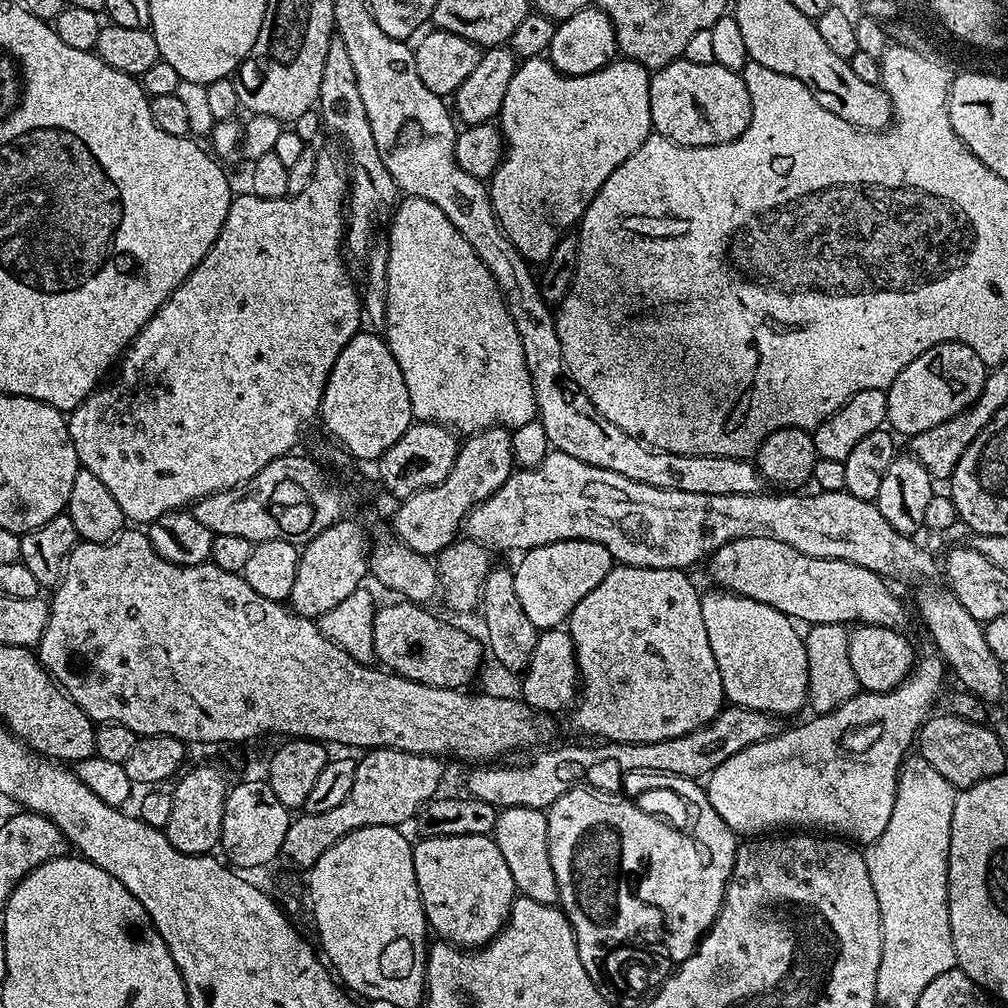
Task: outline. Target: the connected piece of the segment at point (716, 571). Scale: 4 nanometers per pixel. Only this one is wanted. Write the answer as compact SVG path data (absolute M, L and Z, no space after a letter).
M743 536L726 542L712 553L707 564L717 589L732 592L736 596L749 596L754 598L754 602L766 602L766 606L774 606L774 610L792 617L793 621L805 620L812 624L808 626L848 626L855 622L857 625L881 624L884 628L897 630L905 627L904 604L888 589L890 584L885 577L850 562L810 558L794 550L794 546L786 546L786 542L772 540L769 536Z

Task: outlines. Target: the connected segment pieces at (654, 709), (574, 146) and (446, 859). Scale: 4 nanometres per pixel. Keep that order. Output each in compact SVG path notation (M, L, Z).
M613 566L602 582L590 590L576 606L566 620L566 631L572 635L576 650L576 671L582 687L579 689L574 707L571 709L572 724L588 738L599 738L604 742L621 744L622 742L662 742L666 738L678 738L682 734L690 734L704 724L710 723L721 708L725 707L726 697L722 686L722 674L718 670L718 662L714 662L714 650L710 650L710 638L706 638L706 622L702 622L702 606L700 605L701 589L692 585L687 571L679 568L629 568Z
M535 56L529 60L523 61L517 67L514 78L510 78L510 86L506 86L506 98L502 102L502 110L498 117L498 127L502 133L503 152L499 166L492 175L488 184L488 197L492 199L492 209L496 215L496 221L500 223L500 229L508 235L508 240L515 246L525 260L529 262L543 262L550 258L554 246L565 234L579 225L580 219L584 216L584 211L590 206L590 202L598 194L598 190L646 142L646 138L653 135L652 119L650 118L650 72L649 69L643 68L638 62L625 60L623 58L613 59L611 64L605 68L599 68L597 72L582 74L581 76L563 76L552 63L544 56Z
M478 834L426 836L415 841L412 857L414 858L414 874L429 929L435 935L437 932L440 935L437 937L441 941L455 944L461 950L475 950L491 944L504 928L512 904L518 895L516 883L510 875L510 866L506 858L502 858L502 850L498 850L495 839L492 836Z

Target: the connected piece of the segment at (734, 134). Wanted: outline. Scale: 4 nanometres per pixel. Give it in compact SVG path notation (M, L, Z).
M697 62L693 68L674 68L672 64L664 68L668 71L668 88L684 88L684 92L700 92L704 88L704 141L708 144L725 144L736 140L750 126L752 99L750 90L739 72L726 72L721 64Z

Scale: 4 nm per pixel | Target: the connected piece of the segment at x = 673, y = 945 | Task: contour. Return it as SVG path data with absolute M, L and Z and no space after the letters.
M629 772L623 777L623 791L628 791L632 796L645 796L648 804L652 808L661 808L664 812L704 812L696 821L692 828L675 828L672 824L667 824L664 820L659 820L652 812L647 812L644 808L639 808L632 800L620 796L616 792L605 792L597 790L591 786L581 786L562 794L547 809L548 817L548 845L550 846L550 866L554 866L554 878L558 882L558 894L560 895L558 904L568 921L572 924L572 929L576 935L576 945L578 946L578 958L582 958L582 966L586 966L586 974L590 974L590 982L594 986L610 986L624 970L632 970L632 966L650 966L658 970L660 977L664 978L673 971L674 966L680 965L686 959L686 954L696 951L696 946L705 932L711 928L720 913L720 907L726 894L728 879L734 866L734 858L738 847L738 837L718 818L718 814L712 811L708 801L708 793L703 787L700 788L695 779L686 776L671 776L665 772Z

